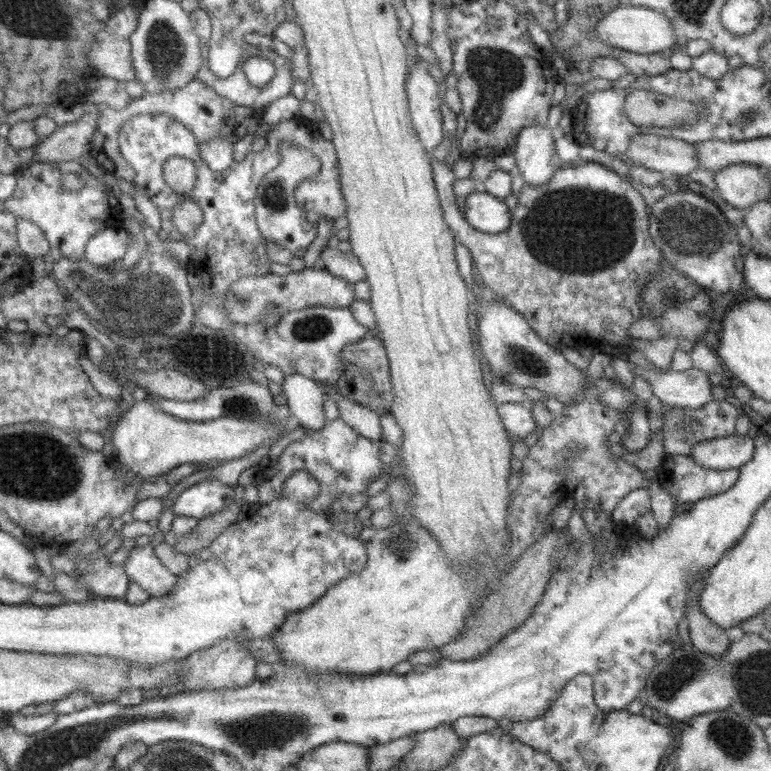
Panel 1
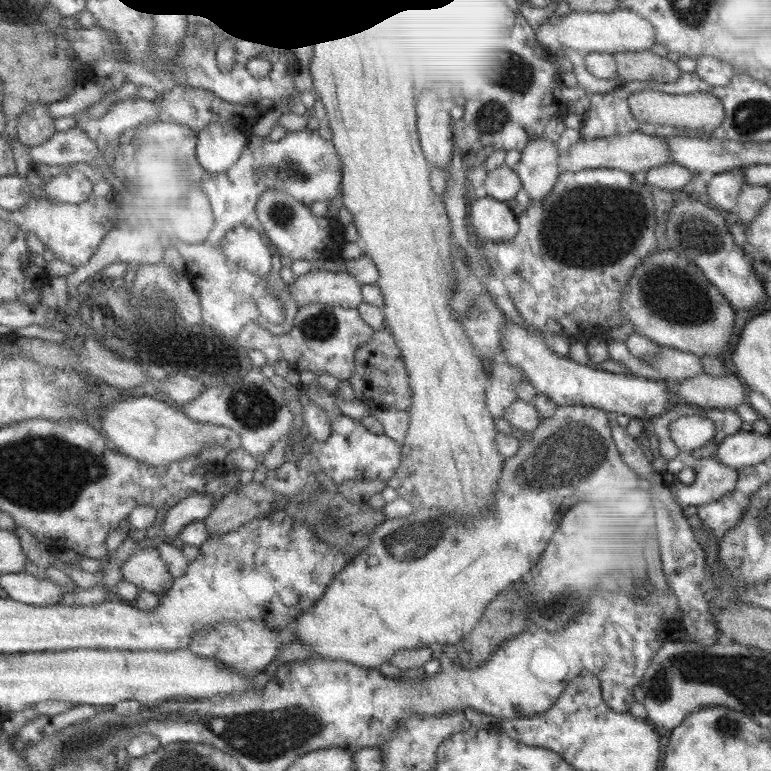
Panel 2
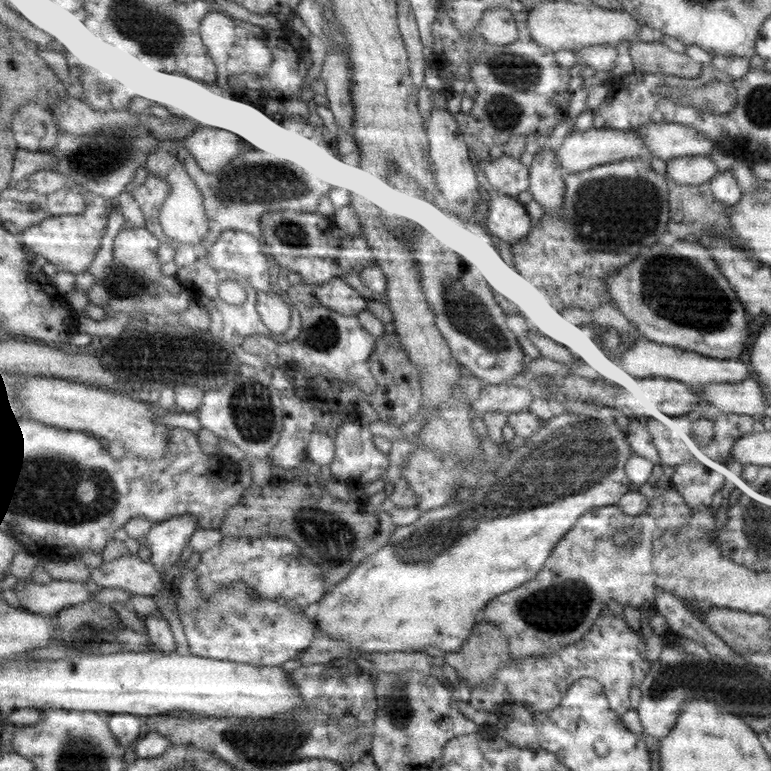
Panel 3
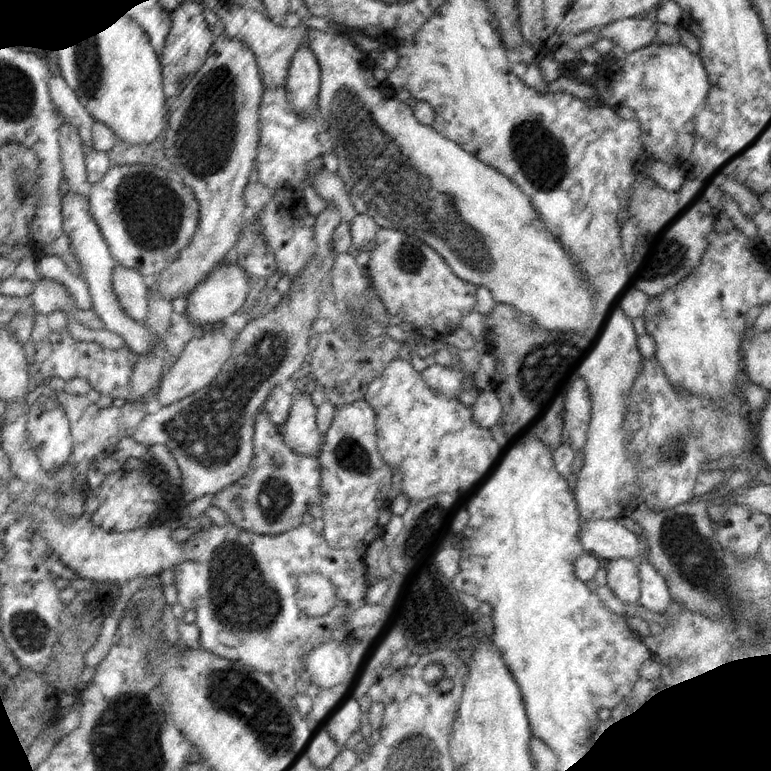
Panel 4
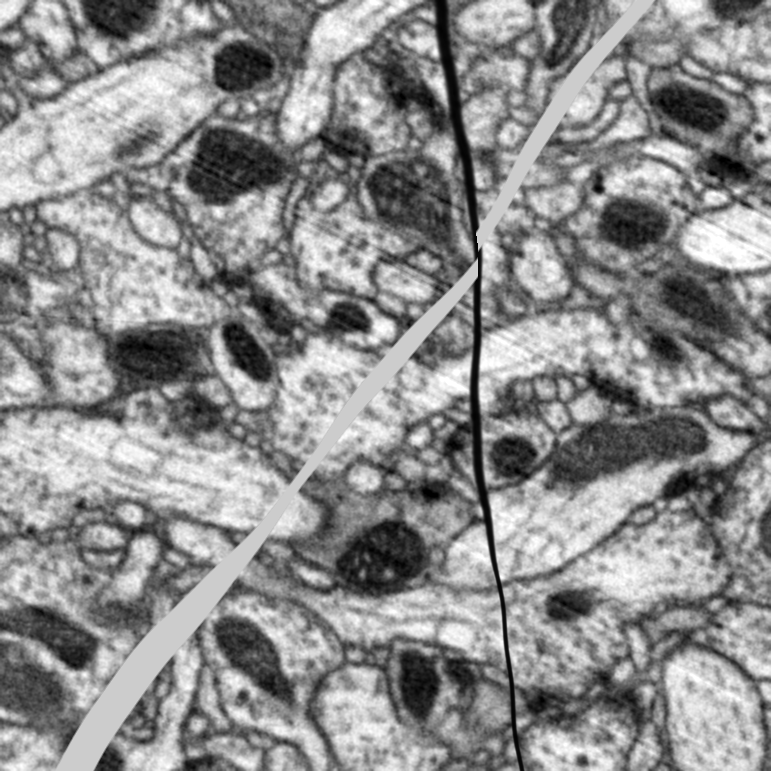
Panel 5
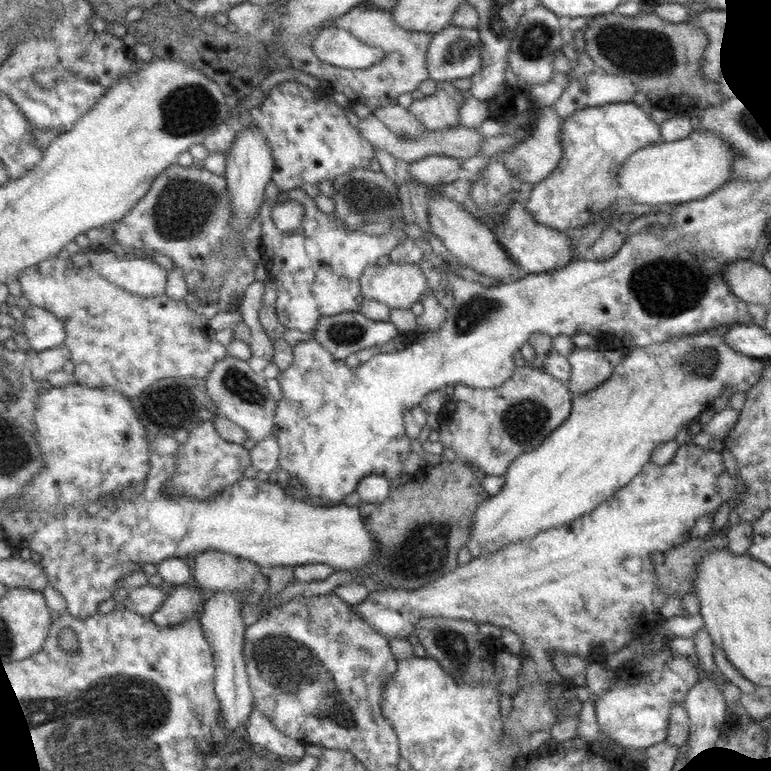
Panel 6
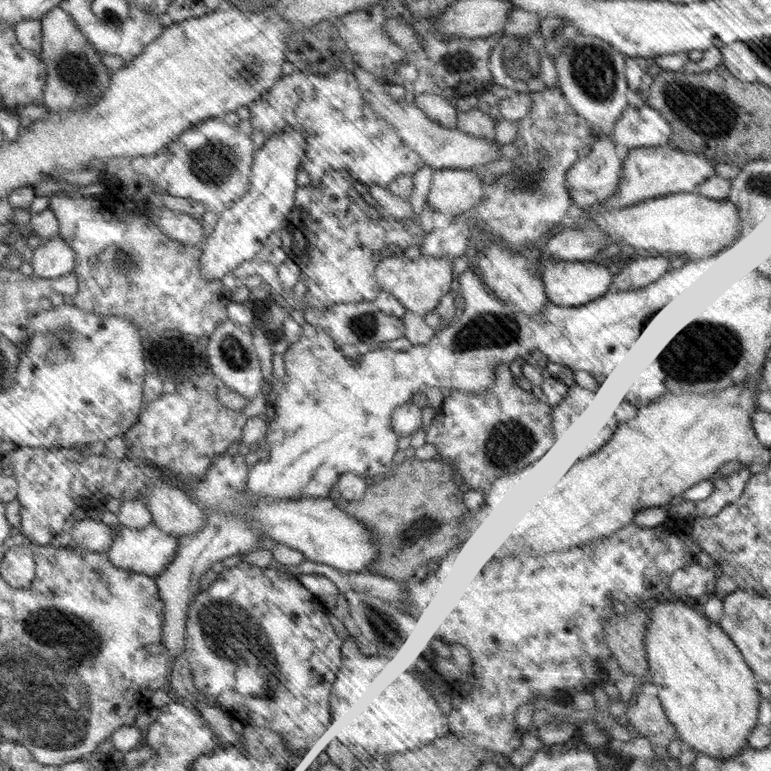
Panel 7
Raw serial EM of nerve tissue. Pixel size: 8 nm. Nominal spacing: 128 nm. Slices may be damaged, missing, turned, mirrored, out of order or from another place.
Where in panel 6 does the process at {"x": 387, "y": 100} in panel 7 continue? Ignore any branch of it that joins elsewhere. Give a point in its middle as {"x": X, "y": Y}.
{"x": 459, "y": 142}

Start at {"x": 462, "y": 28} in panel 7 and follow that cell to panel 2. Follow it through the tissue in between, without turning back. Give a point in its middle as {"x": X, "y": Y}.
{"x": 621, "y": 31}

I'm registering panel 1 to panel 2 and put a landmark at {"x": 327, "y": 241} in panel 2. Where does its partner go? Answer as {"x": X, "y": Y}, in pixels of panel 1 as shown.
{"x": 327, "y": 241}

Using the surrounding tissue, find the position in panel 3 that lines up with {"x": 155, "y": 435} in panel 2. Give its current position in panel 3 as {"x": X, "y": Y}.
{"x": 150, "y": 442}

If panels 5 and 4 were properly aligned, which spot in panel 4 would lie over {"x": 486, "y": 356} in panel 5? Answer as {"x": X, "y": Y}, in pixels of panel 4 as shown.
{"x": 324, "y": 304}

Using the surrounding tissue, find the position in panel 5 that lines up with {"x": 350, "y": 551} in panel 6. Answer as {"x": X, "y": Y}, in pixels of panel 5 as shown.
{"x": 332, "y": 543}

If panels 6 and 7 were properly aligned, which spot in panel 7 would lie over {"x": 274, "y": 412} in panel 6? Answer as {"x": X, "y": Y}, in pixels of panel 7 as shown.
{"x": 268, "y": 385}

